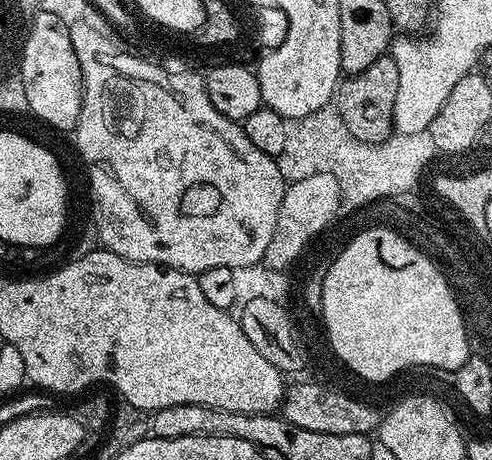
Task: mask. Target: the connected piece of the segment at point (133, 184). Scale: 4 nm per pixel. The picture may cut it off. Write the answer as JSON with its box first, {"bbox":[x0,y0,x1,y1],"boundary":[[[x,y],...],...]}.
{"bbox":[73,18,285,274],"boundary":[[[105,18],[99,20],[99,36],[87,36],[87,40],[75,40],[73,50],[77,52],[77,62],[81,66],[81,78],[83,79],[83,105],[81,106],[80,122],[83,126],[76,126],[73,130],[75,136],[75,144],[79,147],[79,156],[87,163],[87,176],[91,179],[91,192],[96,196],[95,200],[95,224],[99,227],[97,231],[97,240],[106,251],[117,254],[126,260],[135,260],[138,264],[158,264],[164,268],[177,268],[180,272],[190,272],[198,274],[205,270],[213,270],[213,266],[225,266],[226,268],[237,268],[243,266],[252,266],[262,258],[265,250],[269,250],[269,242],[273,242],[273,230],[277,227],[277,208],[281,206],[281,198],[285,181],[278,168],[276,157],[269,154],[261,154],[261,150],[257,150],[257,146],[253,146],[253,142],[249,142],[249,138],[245,138],[245,130],[242,123],[225,118],[225,114],[221,114],[221,110],[217,110],[217,106],[213,106],[213,102],[209,102],[209,90],[207,89],[207,81],[198,71],[194,74],[181,74],[181,100],[175,100],[171,94],[163,92],[163,90],[151,90],[151,98],[145,98],[147,90],[135,90],[137,96],[135,98],[135,110],[131,114],[131,118],[127,118],[127,114],[123,114],[121,118],[117,118],[117,122],[121,120],[119,128],[117,128],[117,140],[115,140],[115,112],[109,118],[109,112],[105,110],[107,106],[103,106],[99,100],[99,86],[103,84],[103,88],[107,86],[107,78],[115,80],[115,72],[109,72],[107,68],[103,70],[101,66],[97,66],[97,52],[95,46],[103,44],[103,50],[109,48],[107,46],[107,28],[112,24],[110,20],[103,24]]]}

